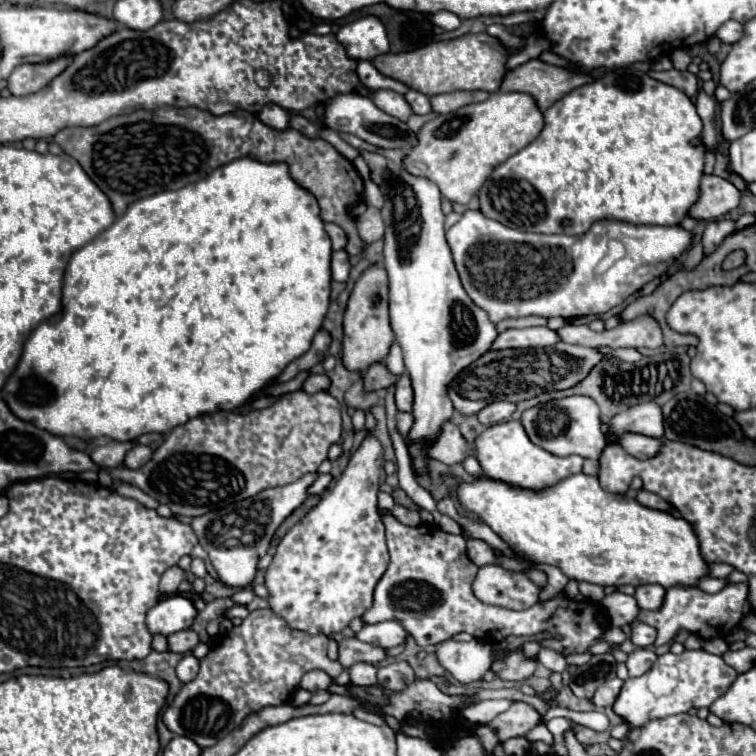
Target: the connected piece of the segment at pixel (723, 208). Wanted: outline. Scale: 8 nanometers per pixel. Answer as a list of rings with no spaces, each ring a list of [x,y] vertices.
[[[706,174],[700,184],[700,198],[690,208],[690,216],[700,220],[716,220],[740,204],[740,190],[714,174]]]

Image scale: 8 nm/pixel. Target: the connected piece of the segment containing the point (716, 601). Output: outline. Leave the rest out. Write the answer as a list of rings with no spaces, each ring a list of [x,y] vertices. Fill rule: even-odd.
[[[728,584],[716,594],[706,594],[698,590],[696,586],[672,586],[666,590],[666,598],[660,610],[640,610],[638,622],[650,624],[658,630],[658,638],[654,646],[662,646],[674,638],[674,634],[682,628],[686,628],[692,634],[698,634],[700,638],[724,638],[730,634],[734,626],[738,626],[742,618],[742,606],[748,596],[746,584]]]

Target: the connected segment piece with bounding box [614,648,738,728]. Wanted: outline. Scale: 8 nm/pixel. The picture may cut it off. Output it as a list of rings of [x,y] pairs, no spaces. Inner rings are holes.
[[[702,648],[684,650],[682,654],[666,652],[658,656],[656,664],[644,676],[628,678],[624,682],[620,696],[614,702],[614,712],[630,726],[638,728],[656,718],[688,712],[690,708],[710,706],[734,684],[736,676],[738,676],[736,670],[730,668],[720,656],[714,656]]]

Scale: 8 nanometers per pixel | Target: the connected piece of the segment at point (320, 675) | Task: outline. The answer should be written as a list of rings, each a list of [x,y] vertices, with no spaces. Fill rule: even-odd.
[[[312,670],[312,672],[306,672],[302,676],[300,688],[302,690],[308,690],[308,692],[316,692],[316,690],[326,690],[330,684],[332,684],[332,678],[326,672]]]

